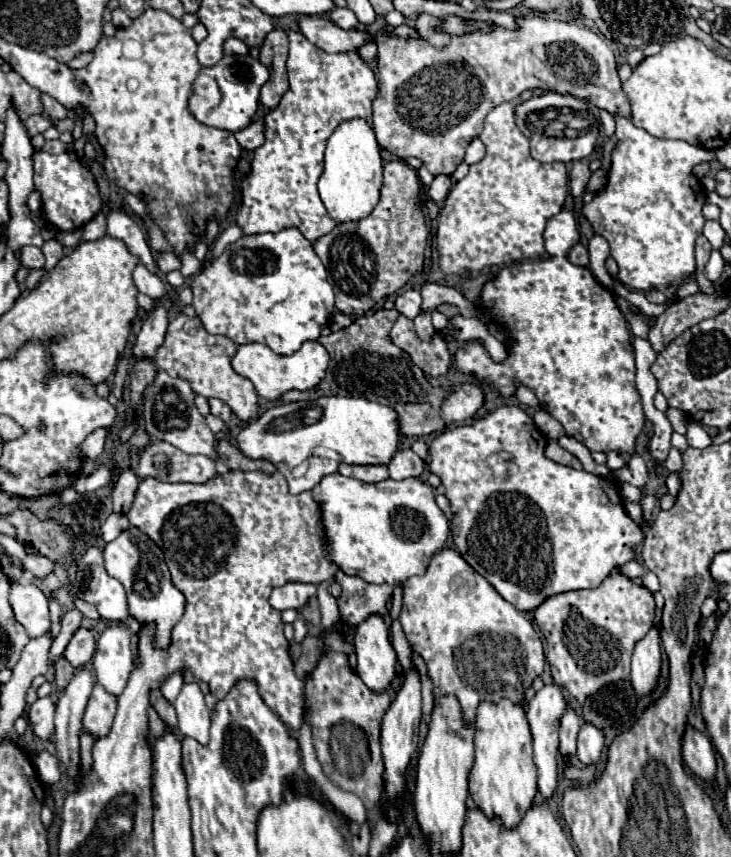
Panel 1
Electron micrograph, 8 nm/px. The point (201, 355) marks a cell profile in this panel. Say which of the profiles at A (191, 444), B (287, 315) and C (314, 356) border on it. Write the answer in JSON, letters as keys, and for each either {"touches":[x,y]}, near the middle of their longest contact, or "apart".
{"A":{"touches":[179,377]},"B":{"touches":[215,334]},"C":{"touches":[243,375]}}

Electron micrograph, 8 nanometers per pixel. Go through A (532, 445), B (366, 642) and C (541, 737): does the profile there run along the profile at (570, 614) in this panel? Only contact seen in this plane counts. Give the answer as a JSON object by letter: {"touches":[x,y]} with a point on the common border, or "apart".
{"A":{"touches":[576,589]},"B":"apart","C":{"touches":[559,685]}}

